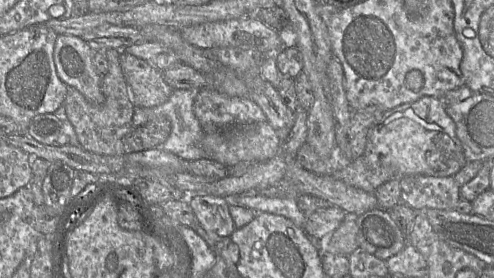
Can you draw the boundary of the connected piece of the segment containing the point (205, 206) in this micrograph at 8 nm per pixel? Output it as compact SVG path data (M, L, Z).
M189 195L188 203L201 227L220 237L230 237L235 225L225 198L209 195Z

